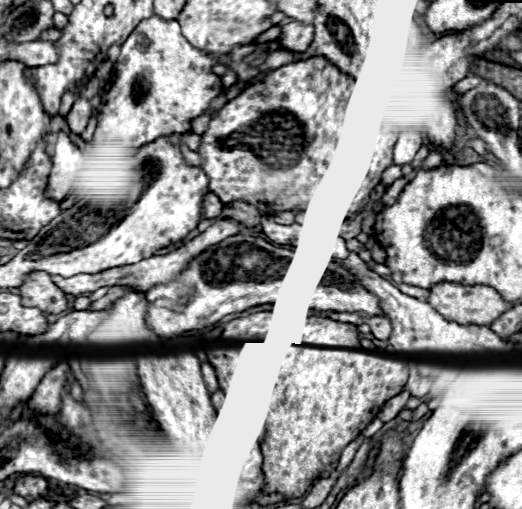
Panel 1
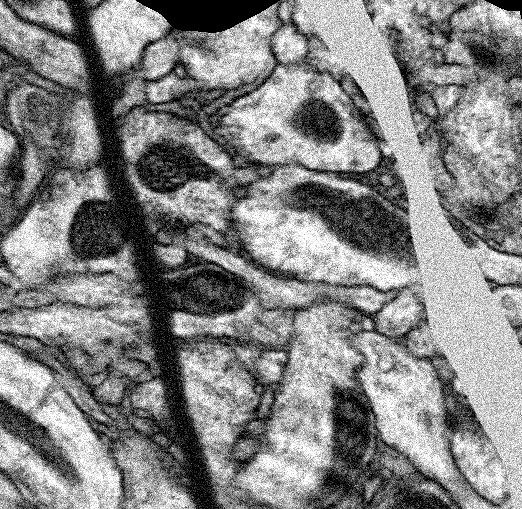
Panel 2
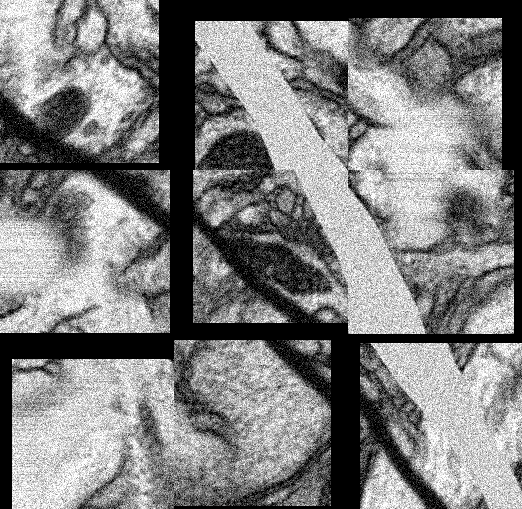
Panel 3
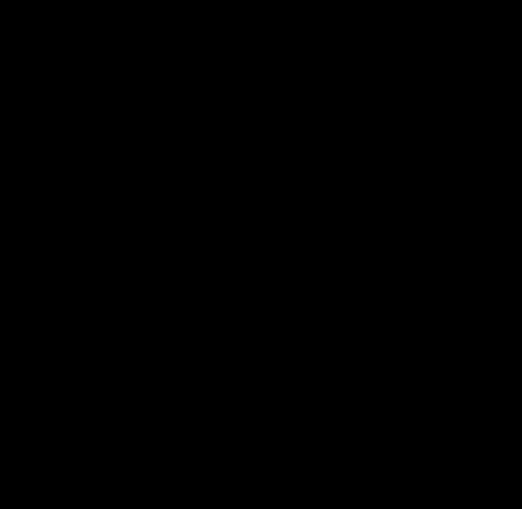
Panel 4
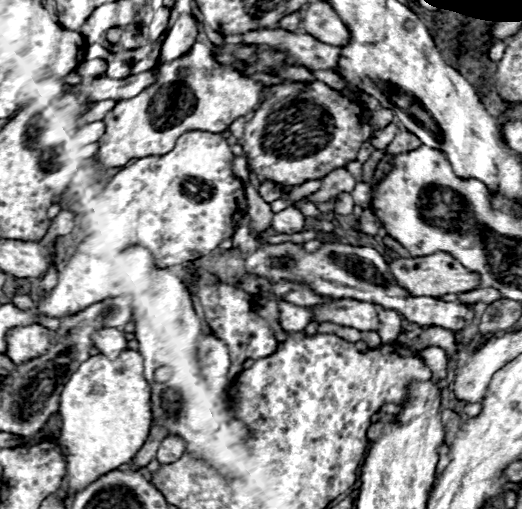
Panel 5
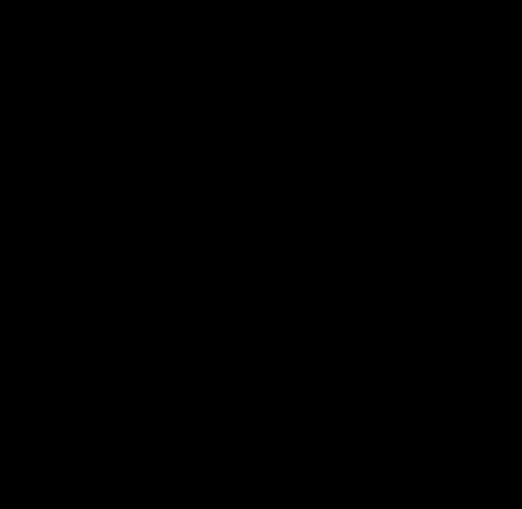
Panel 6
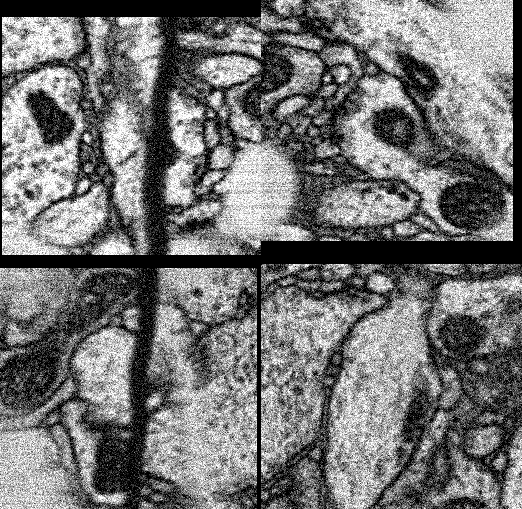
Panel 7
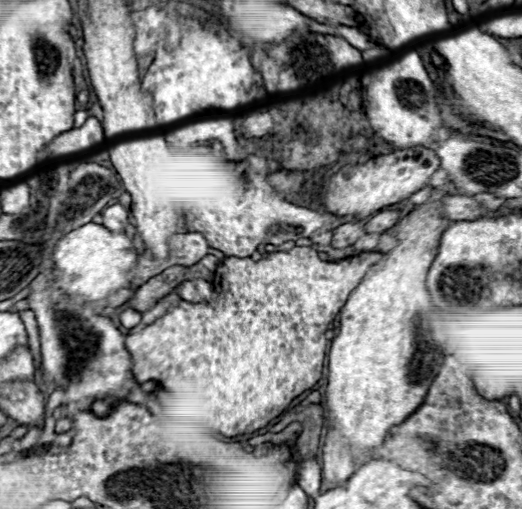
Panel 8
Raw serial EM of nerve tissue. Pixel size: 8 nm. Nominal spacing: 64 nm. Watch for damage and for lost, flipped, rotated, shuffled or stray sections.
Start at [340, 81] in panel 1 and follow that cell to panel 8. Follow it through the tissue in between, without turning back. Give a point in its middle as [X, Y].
[308, 69]

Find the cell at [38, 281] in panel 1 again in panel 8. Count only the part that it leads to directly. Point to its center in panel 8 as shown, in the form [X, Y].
[117, 219]

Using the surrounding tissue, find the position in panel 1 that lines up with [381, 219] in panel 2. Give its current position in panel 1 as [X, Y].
[85, 213]

